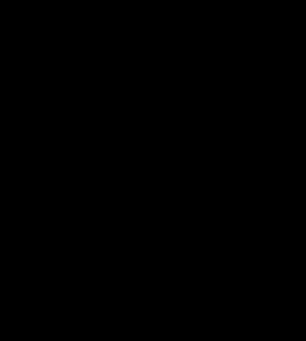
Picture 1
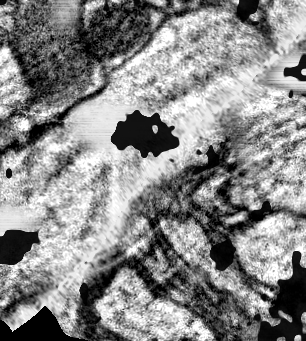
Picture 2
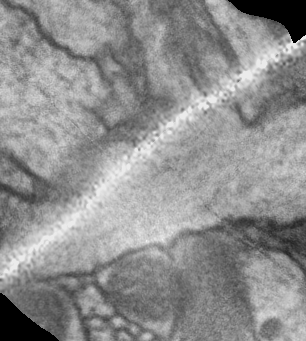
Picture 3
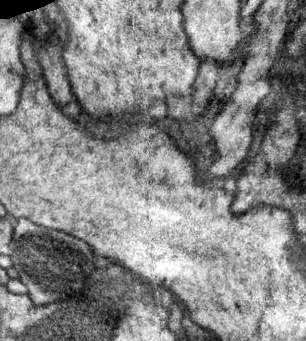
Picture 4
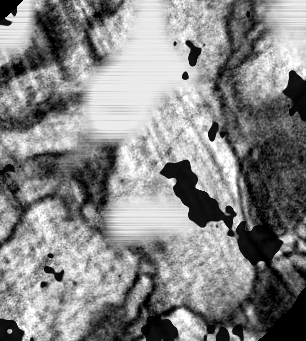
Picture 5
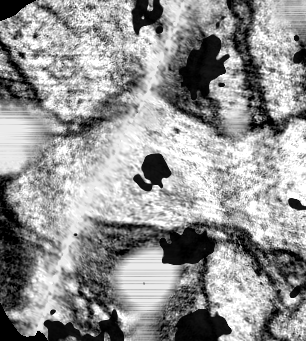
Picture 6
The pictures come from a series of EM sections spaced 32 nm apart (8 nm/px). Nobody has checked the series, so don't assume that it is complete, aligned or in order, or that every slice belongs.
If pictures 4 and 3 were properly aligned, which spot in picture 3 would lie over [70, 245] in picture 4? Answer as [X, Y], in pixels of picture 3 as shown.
[146, 258]

